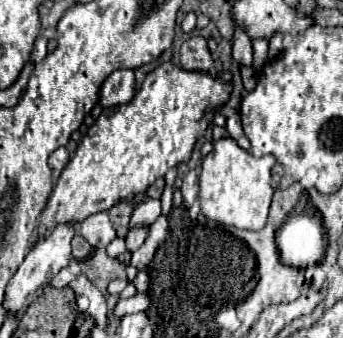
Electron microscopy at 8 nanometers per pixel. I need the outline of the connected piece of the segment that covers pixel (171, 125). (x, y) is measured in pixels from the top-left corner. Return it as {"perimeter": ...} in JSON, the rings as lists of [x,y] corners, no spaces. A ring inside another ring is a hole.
{"perimeter":[[[171,62],[157,66],[131,102],[105,108],[87,130],[47,200],[37,234],[47,236],[55,224],[75,224],[95,212],[109,210],[121,198],[145,192],[169,168],[189,162],[197,138],[203,136],[217,106],[227,104],[231,90],[231,72],[211,76],[179,66],[173,72]]]}

